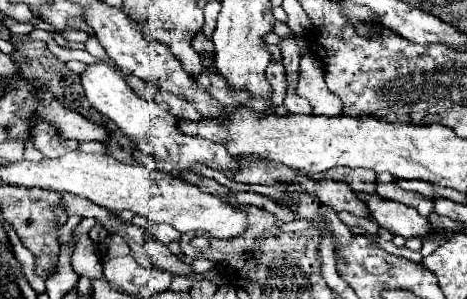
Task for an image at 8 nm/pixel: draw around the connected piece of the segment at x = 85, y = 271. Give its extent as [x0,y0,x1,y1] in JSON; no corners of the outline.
[72,219,102,279]

